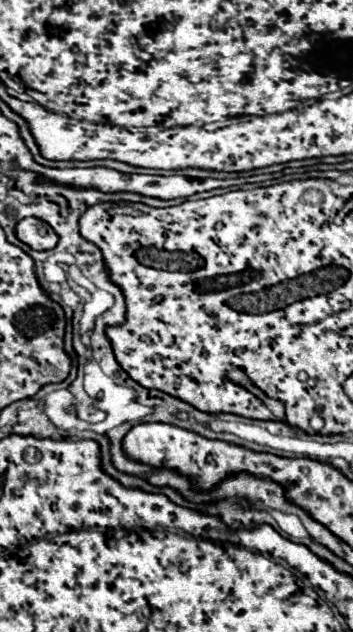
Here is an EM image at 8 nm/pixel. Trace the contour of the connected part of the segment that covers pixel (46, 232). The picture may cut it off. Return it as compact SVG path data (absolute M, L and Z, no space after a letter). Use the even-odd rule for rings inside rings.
M26 217L16 225L16 235L22 243L32 247L34 251L48 251L54 249L58 243L58 235L44 223L42 219L36 217Z

